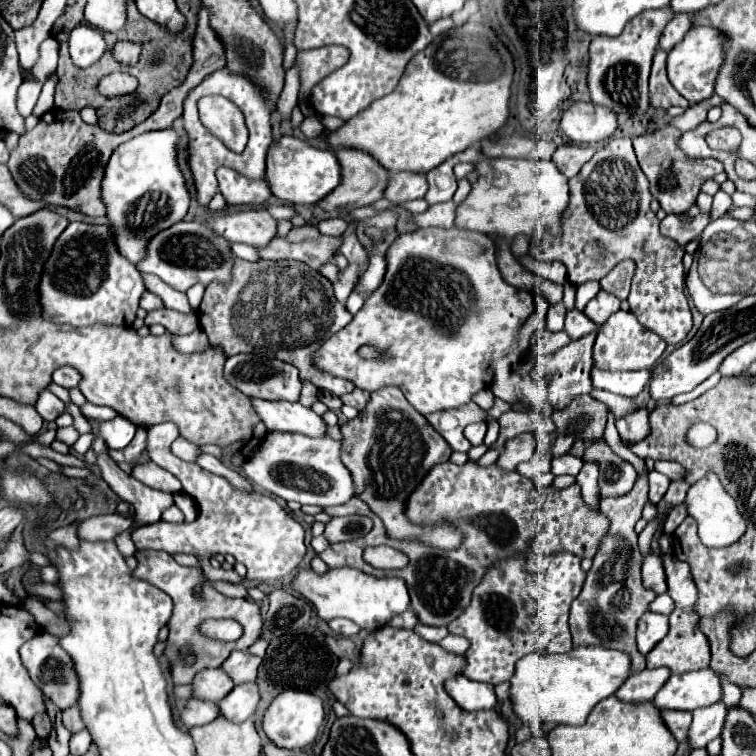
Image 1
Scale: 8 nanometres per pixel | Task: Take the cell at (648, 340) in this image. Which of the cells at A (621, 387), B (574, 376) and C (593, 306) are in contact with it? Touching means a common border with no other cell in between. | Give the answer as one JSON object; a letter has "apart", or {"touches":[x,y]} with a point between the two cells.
{"A":{"touches":[621,370]},"B":{"touches":[592,348]},"C":{"touches":[609,317]}}

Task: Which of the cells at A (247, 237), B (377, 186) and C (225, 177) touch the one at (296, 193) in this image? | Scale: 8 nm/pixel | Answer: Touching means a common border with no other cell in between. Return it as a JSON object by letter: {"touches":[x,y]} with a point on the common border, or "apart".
{"A":"apart","B":{"touches":[340,178]},"C":{"touches":[268,185]}}

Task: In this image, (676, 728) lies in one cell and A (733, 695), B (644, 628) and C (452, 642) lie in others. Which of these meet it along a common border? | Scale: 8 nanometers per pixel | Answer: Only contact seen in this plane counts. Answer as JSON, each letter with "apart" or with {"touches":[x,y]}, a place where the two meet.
{"A":"apart","B":"apart","C":"apart"}

